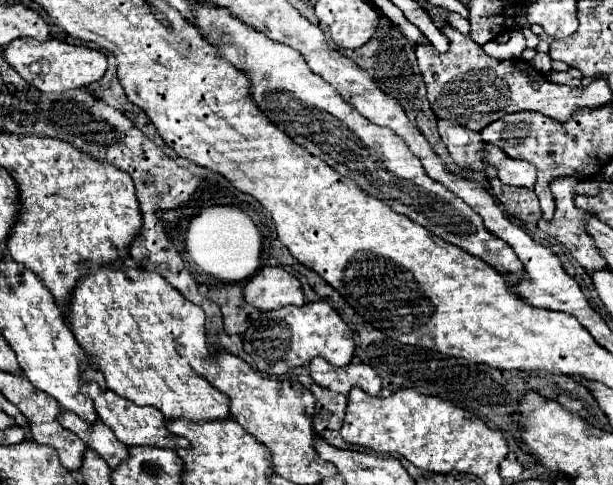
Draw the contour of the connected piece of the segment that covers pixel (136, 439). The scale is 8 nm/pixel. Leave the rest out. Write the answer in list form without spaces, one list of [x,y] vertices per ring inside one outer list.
[[[96,382],[87,383],[90,384],[89,395],[90,399],[94,401],[94,409],[98,413],[98,417],[116,433],[116,437],[132,447],[132,445],[152,445],[152,447],[170,447],[174,449],[174,443],[172,443],[172,435],[166,429],[166,421],[164,421],[164,415],[154,409],[154,407],[140,407],[116,393],[110,393],[110,389],[102,390]]]

